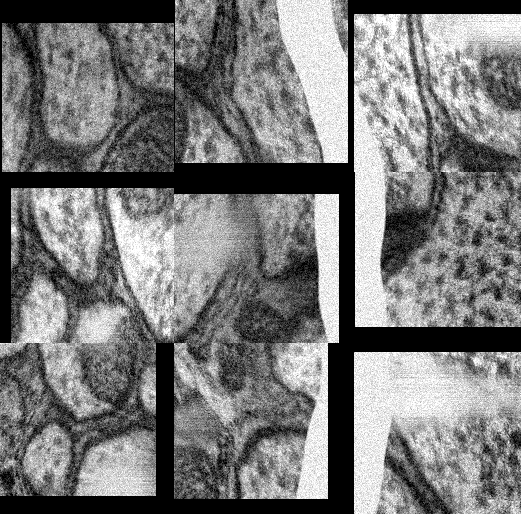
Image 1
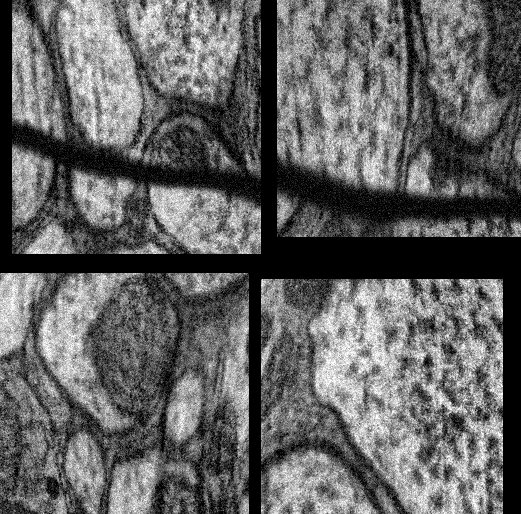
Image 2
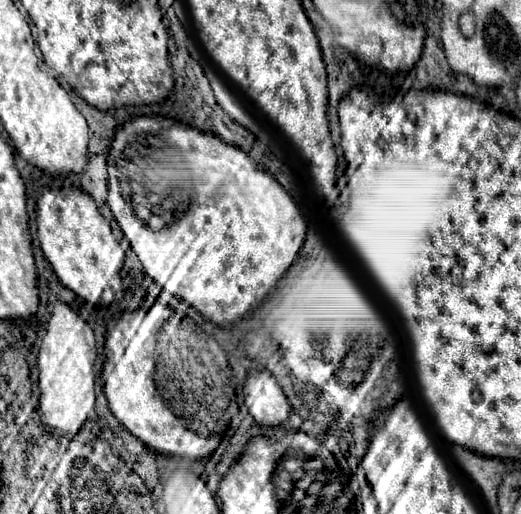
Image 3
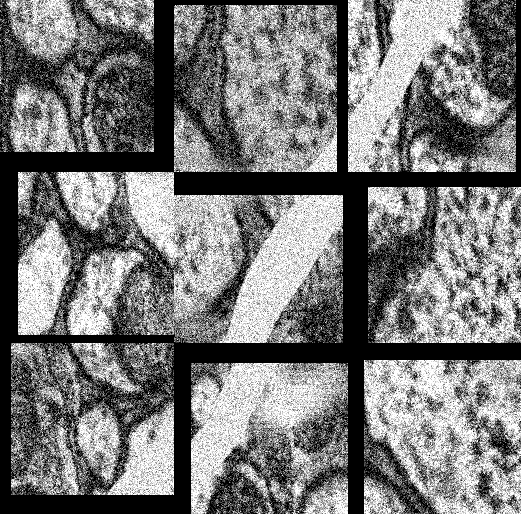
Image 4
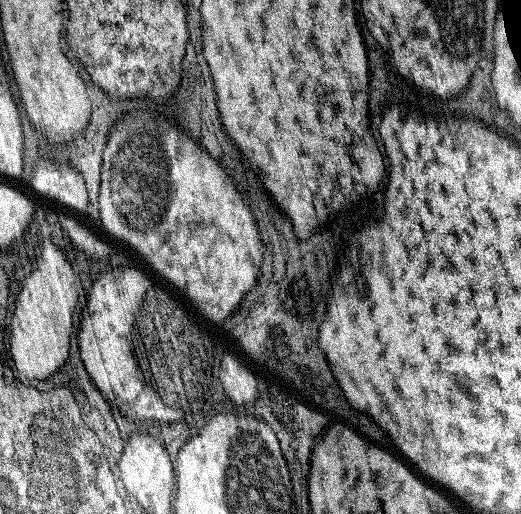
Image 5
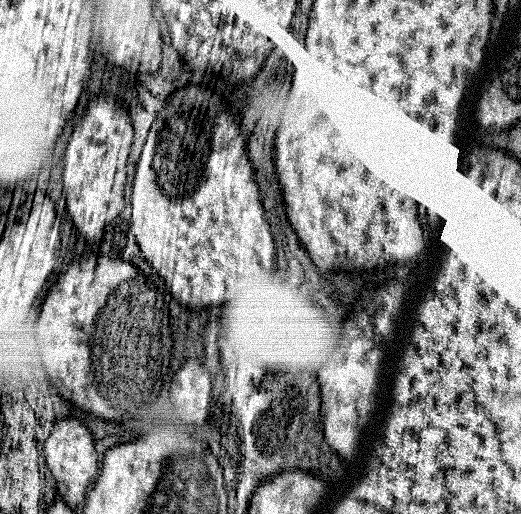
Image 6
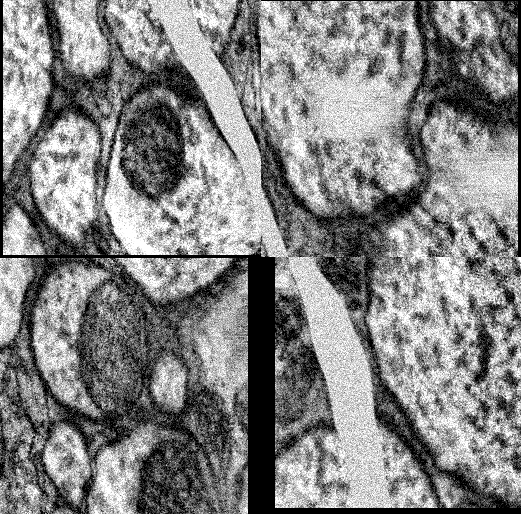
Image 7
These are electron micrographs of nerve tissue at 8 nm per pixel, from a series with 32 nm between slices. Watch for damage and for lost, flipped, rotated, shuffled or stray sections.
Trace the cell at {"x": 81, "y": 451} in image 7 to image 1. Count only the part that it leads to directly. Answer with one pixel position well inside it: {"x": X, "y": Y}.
{"x": 46, "y": 462}

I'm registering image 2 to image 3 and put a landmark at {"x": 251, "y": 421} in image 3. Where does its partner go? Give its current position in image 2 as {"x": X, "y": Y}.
{"x": 163, "y": 419}

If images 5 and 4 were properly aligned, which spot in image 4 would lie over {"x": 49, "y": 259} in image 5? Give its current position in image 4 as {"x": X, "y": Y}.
{"x": 50, "y": 226}

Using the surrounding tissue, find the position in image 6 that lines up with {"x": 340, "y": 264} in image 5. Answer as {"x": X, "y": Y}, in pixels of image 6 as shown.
{"x": 357, "y": 312}

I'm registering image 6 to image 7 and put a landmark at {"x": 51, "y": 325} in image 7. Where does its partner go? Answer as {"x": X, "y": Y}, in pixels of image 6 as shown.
{"x": 60, "y": 315}

